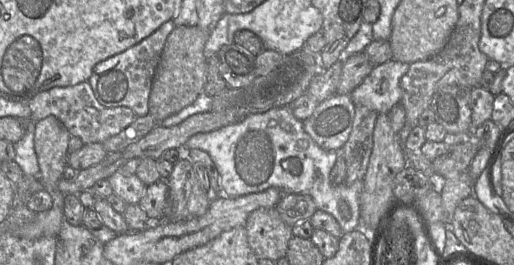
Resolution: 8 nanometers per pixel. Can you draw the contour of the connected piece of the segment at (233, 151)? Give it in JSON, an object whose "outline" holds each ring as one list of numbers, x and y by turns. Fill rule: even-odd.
{"outline":[[290,105,272,108,263,113,250,114,238,123,211,132,196,133,181,148,183,154,190,149,201,149,209,154,219,173,220,190,229,198,262,192,268,188,278,188,283,193,311,196,317,209,332,215,343,233,356,230,359,226,363,180,357,180,352,184,331,183,330,172,336,162,337,151,322,149,305,132,303,122,293,115]]}

